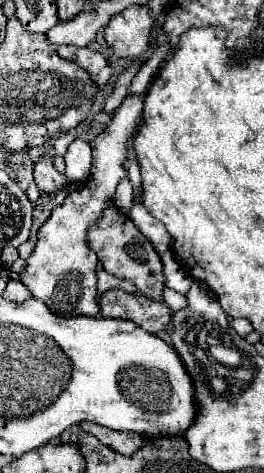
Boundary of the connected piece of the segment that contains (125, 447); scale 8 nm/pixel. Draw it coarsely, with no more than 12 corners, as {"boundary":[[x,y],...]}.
{"boundary":[[80,423],[84,431],[122,455],[136,453],[144,439],[138,433],[122,433]]}

